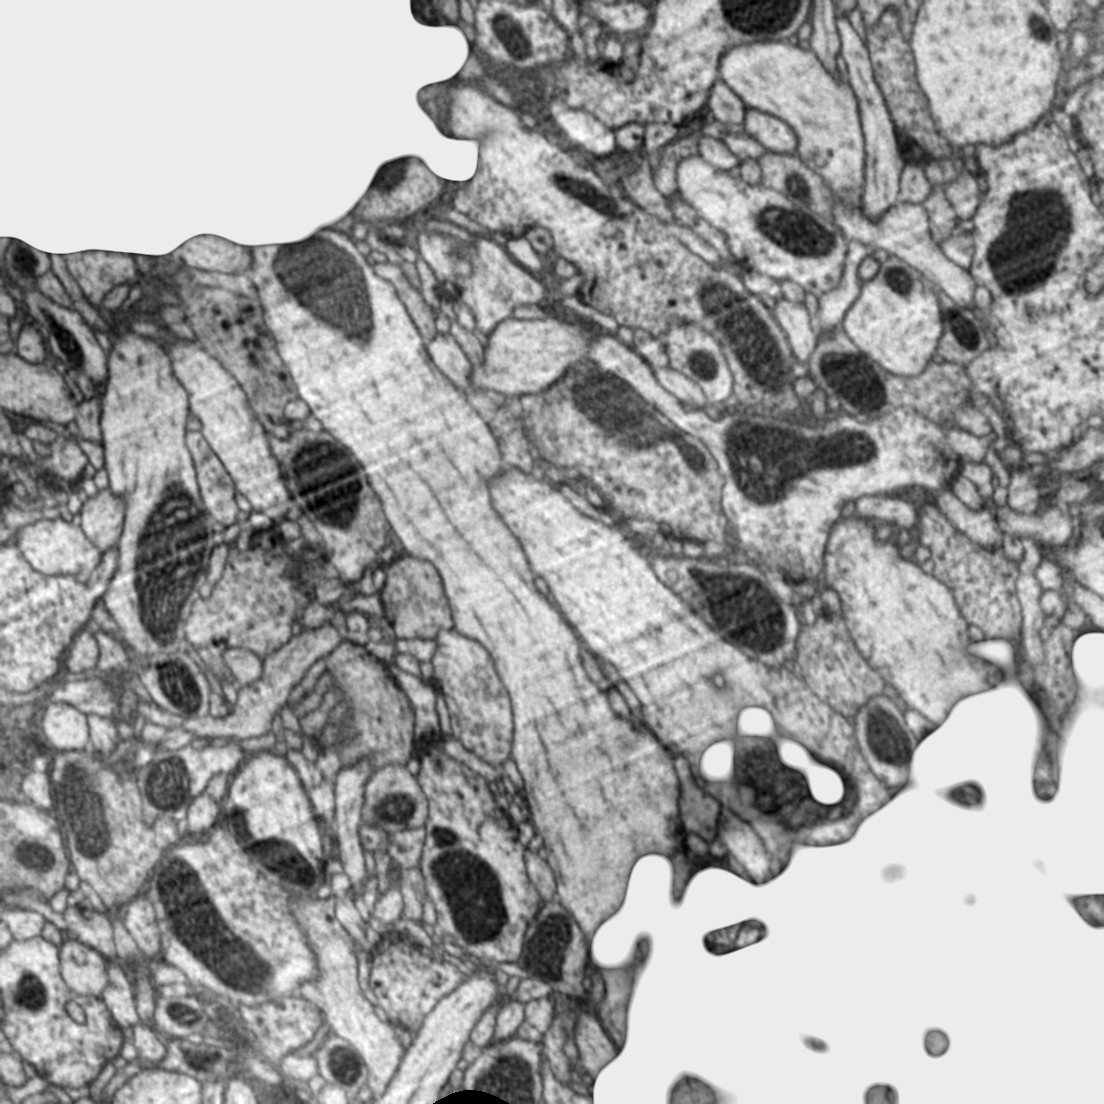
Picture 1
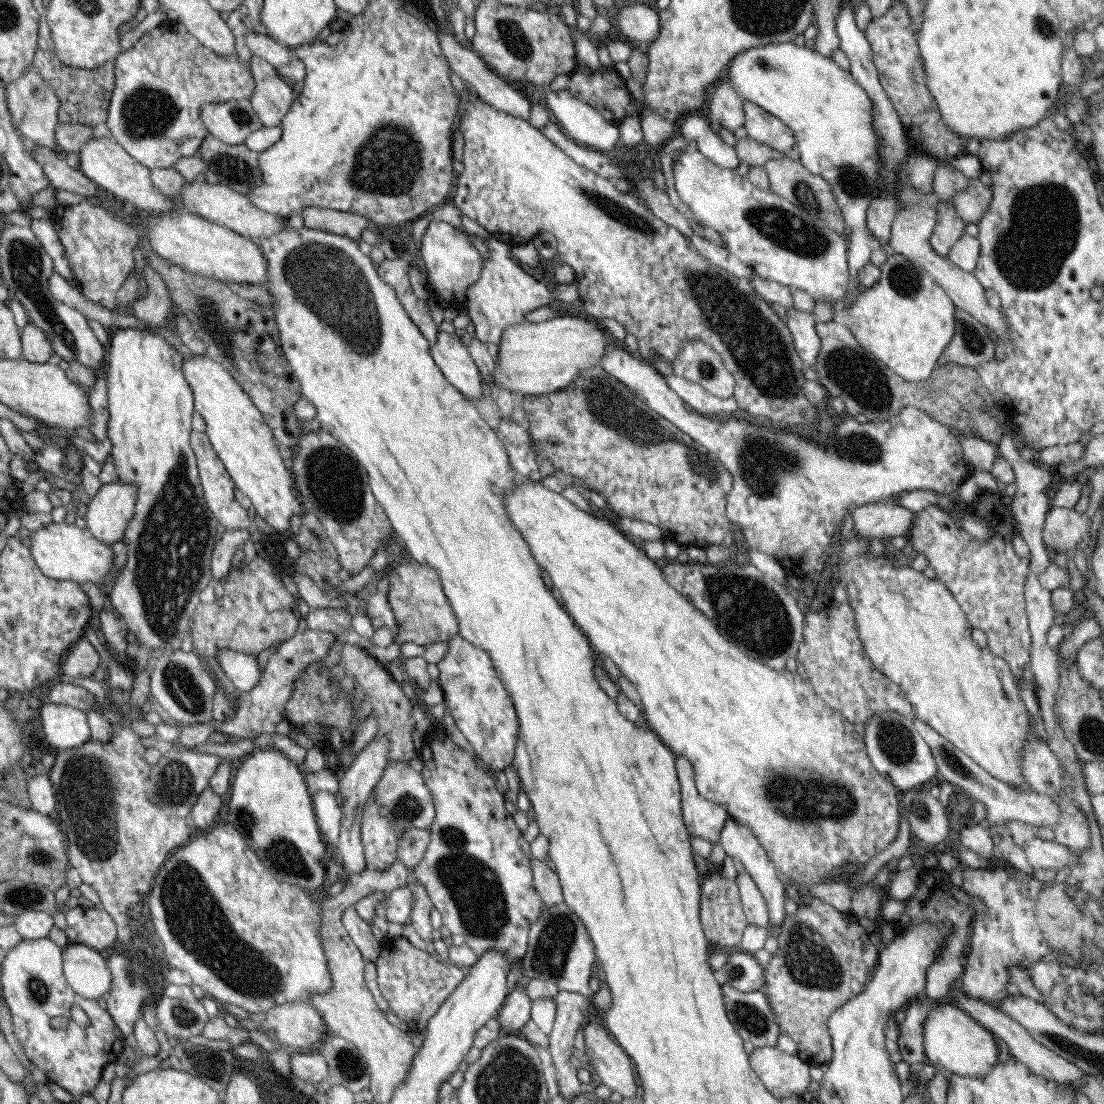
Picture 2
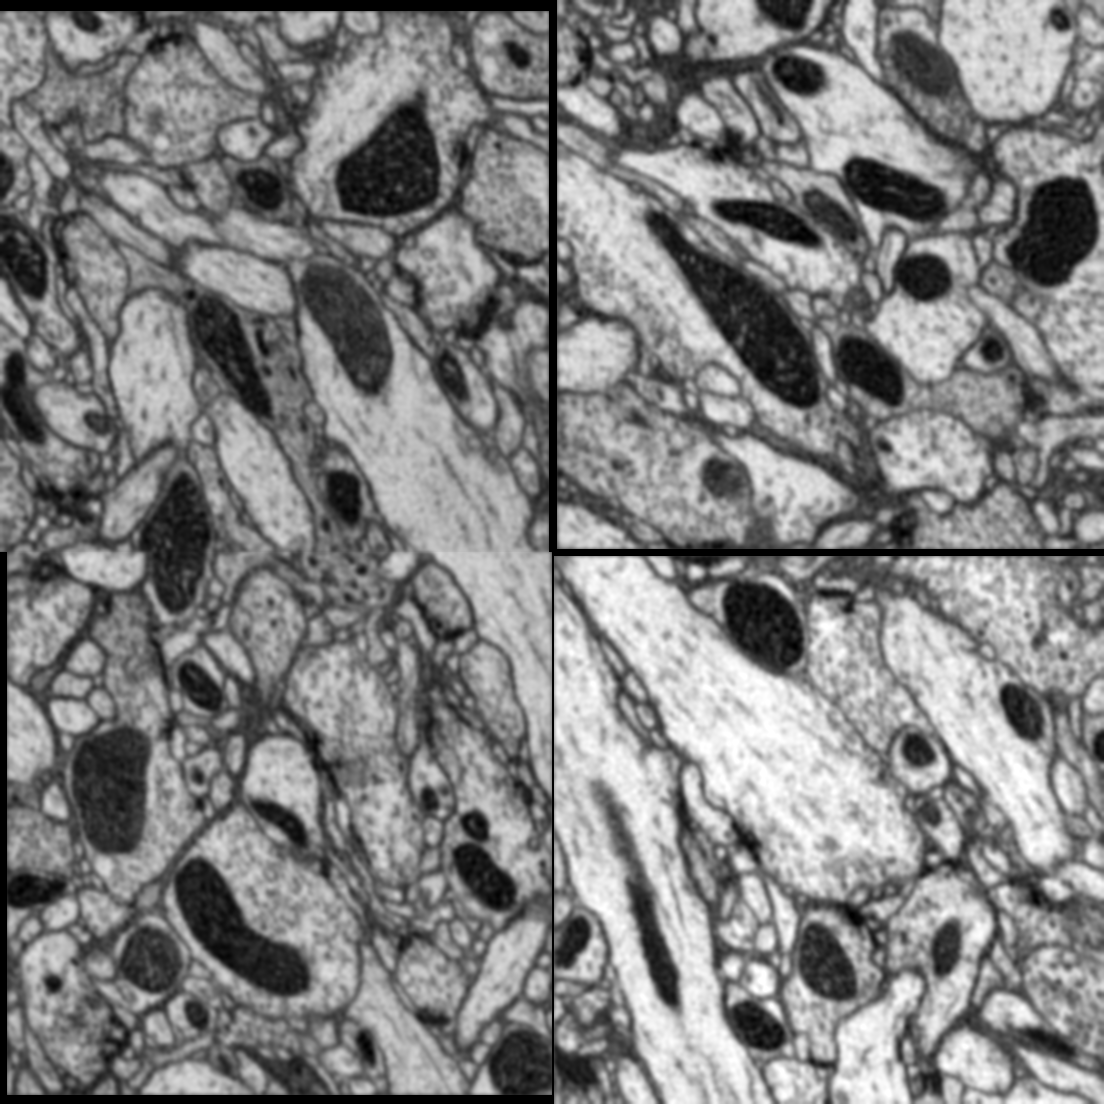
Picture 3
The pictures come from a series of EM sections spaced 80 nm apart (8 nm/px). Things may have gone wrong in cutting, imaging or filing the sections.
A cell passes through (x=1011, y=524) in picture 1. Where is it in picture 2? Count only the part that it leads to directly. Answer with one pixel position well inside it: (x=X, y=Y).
(x=1064, y=529)

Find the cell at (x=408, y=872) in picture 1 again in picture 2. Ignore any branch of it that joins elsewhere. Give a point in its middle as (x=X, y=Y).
(x=420, y=915)

